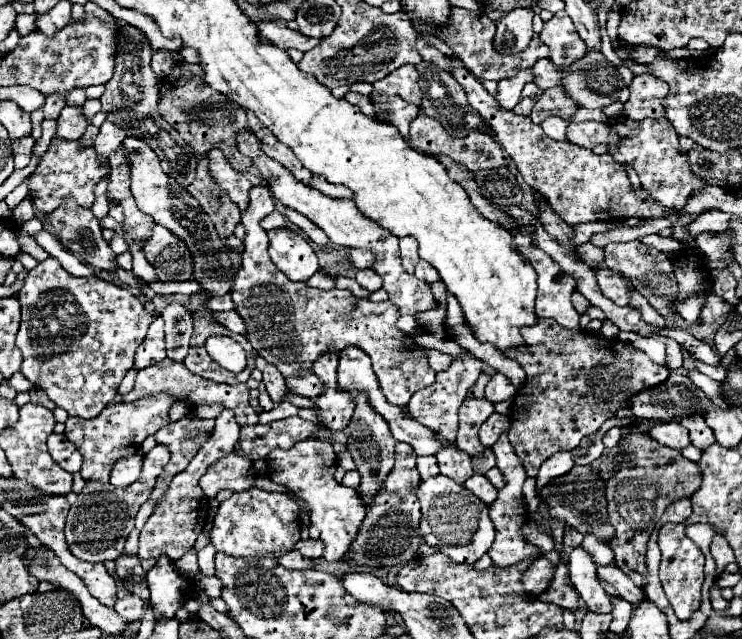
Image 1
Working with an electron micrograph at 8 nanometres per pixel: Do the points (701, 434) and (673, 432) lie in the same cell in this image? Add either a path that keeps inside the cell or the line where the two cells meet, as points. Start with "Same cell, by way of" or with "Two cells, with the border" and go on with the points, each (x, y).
Two cells, with the border (680, 421), (680, 424), (684, 426), (685, 429), (688, 429), (691, 444)

